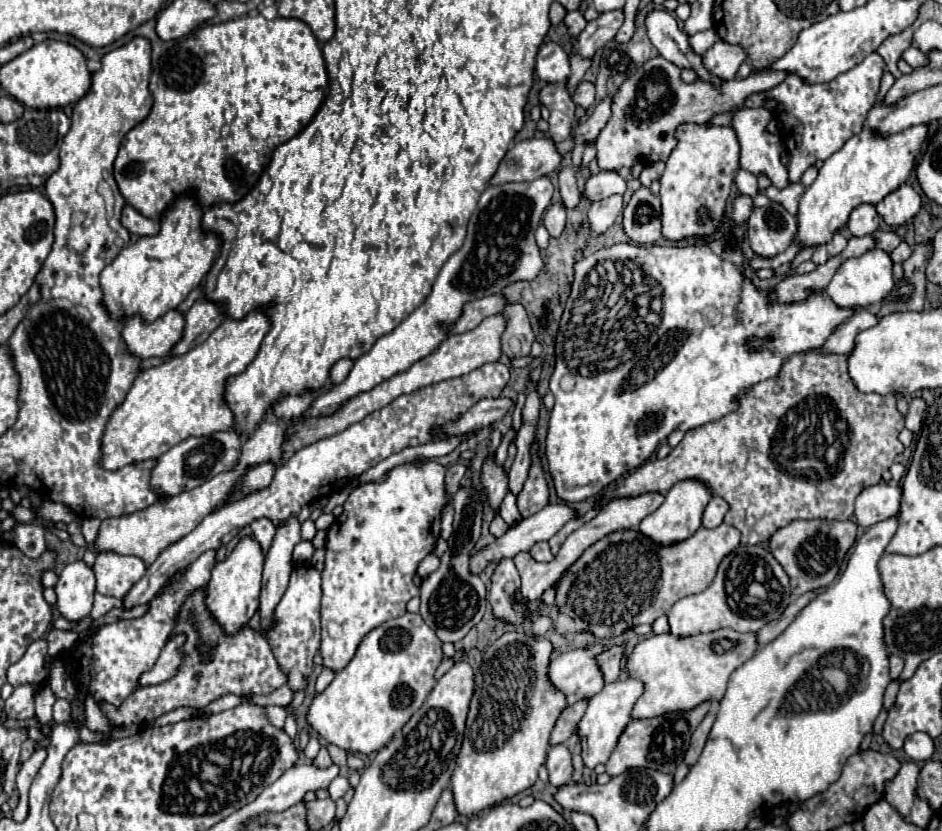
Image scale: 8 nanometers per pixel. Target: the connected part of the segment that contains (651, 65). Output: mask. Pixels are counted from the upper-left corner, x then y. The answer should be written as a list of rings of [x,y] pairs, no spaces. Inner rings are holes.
[[[655,56],[647,60],[635,74],[631,74],[619,90],[611,96],[611,118],[605,128],[599,132],[595,148],[597,162],[601,170],[619,170],[631,168],[633,164],[651,164],[657,160],[667,160],[671,150],[675,148],[675,128],[683,122],[705,124],[713,116],[723,114],[735,106],[743,106],[743,102],[757,92],[769,92],[777,84],[787,78],[783,70],[761,68],[753,70],[747,78],[723,80],[719,86],[713,86],[707,80],[697,78],[687,84],[681,80],[681,72],[675,64],[665,60],[663,56]],[[639,102],[639,120],[633,118],[633,104]]]

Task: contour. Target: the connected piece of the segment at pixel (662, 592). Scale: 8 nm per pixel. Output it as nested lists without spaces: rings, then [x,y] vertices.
[[[721,524],[717,528],[701,526],[693,536],[687,540],[663,546],[641,534],[639,530],[617,530],[595,544],[591,544],[555,582],[557,590],[557,608],[559,612],[571,616],[577,624],[579,632],[591,632],[597,638],[611,638],[627,632],[639,624],[653,624],[659,616],[667,614],[671,606],[689,594],[703,592],[715,578],[719,562],[739,546],[739,530],[731,528],[729,524]]]

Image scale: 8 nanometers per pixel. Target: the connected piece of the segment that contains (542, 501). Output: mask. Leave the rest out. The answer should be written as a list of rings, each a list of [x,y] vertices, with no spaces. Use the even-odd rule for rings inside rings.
[[[537,438],[531,444],[531,466],[529,466],[529,476],[523,484],[523,490],[517,494],[517,506],[523,518],[539,512],[541,508],[547,506],[549,502],[549,486],[545,480],[545,472],[541,466],[541,458],[537,454],[539,444]]]

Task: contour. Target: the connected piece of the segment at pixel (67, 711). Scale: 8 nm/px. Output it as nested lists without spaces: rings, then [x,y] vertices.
[[[57,700],[53,704],[53,720],[57,724],[61,724],[63,720],[67,720],[67,716],[71,716],[71,708],[69,708],[69,702],[67,700]]]

